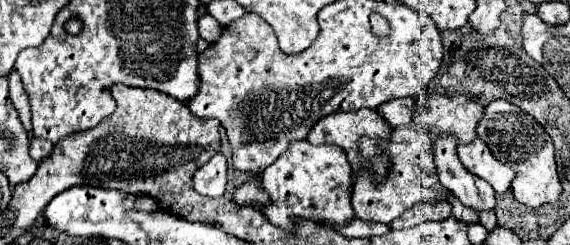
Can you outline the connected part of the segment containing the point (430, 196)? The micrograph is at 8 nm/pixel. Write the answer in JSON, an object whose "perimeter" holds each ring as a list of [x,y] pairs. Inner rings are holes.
{"perimeter":[[[421,93],[417,95],[419,103],[425,103],[427,109],[421,111],[415,109],[415,119],[409,127],[397,127],[391,133],[391,139],[385,143],[377,143],[373,139],[361,139],[361,153],[365,155],[363,165],[367,167],[367,157],[373,157],[381,151],[387,151],[391,155],[391,173],[387,175],[387,181],[379,187],[375,187],[369,179],[369,171],[363,169],[361,177],[355,183],[355,191],[351,195],[351,205],[355,211],[355,217],[363,221],[377,221],[389,225],[395,217],[399,217],[407,207],[421,201],[433,201],[433,199],[447,199],[449,191],[441,187],[437,175],[435,175],[435,163],[433,163],[433,141],[441,133],[451,133],[457,137],[459,143],[469,143],[475,139],[475,127],[483,117],[483,105],[475,103],[473,99],[465,95],[457,97],[445,97],[439,93]]]}

